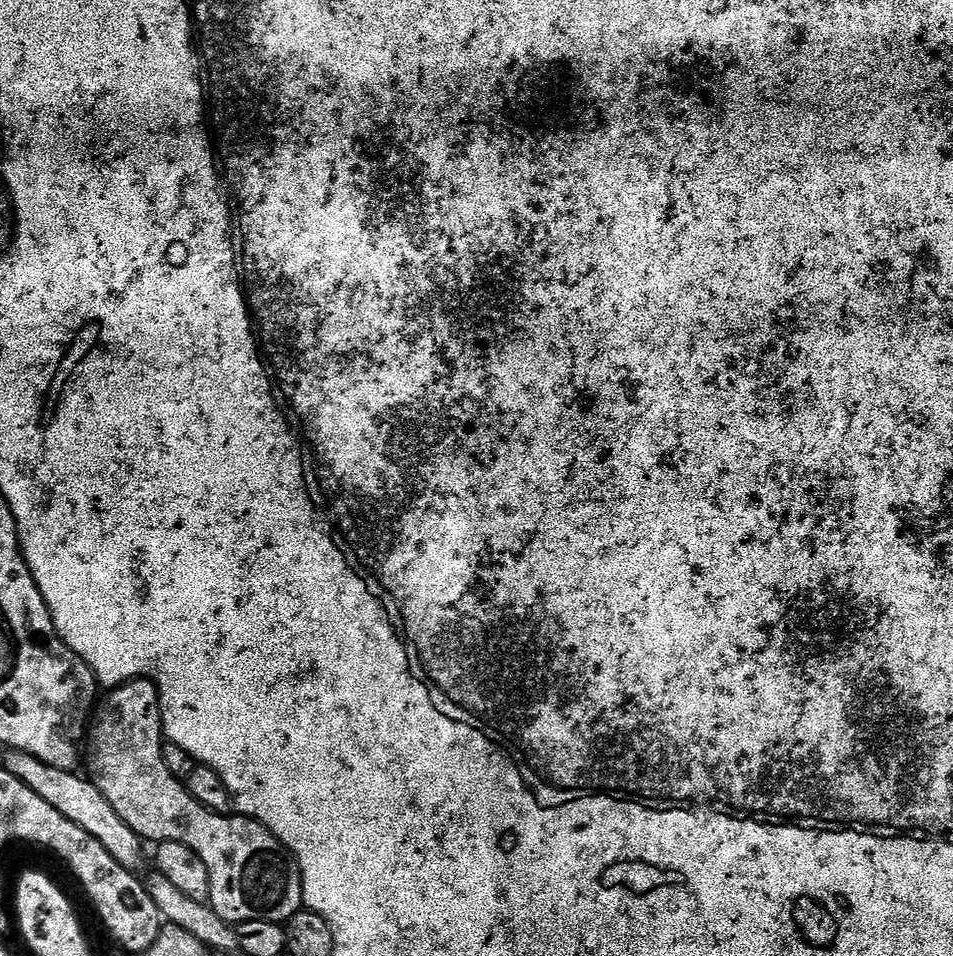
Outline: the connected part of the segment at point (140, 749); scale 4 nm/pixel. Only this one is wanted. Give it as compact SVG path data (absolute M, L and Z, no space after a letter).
M130 680L119 684L107 693L108 697L99 701L90 720L90 731L86 736L86 764L92 783L102 790L106 802L114 806L118 818L134 830L141 841L152 840L153 845L166 842L182 842L190 846L210 873L210 903L218 918L233 926L242 922L265 920L275 924L284 924L290 917L304 908L302 878L300 867L291 852L274 838L257 820L250 820L239 814L212 812L191 796L187 787L176 779L162 758L166 743L164 723L160 717L160 690L151 680Z

